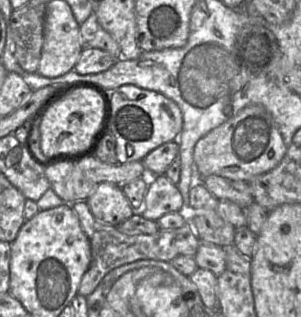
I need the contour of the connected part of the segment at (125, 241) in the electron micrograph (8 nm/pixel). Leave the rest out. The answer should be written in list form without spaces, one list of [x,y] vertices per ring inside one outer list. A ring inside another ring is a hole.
[[[85,201],[71,203],[71,209],[77,215],[91,249],[90,263],[78,288],[78,294],[81,296],[88,296],[93,293],[104,277],[115,268],[138,260],[170,262],[179,256],[194,257],[201,243],[194,229],[187,223],[177,229],[158,230],[153,234],[125,234],[119,231],[116,226],[97,220]]]

